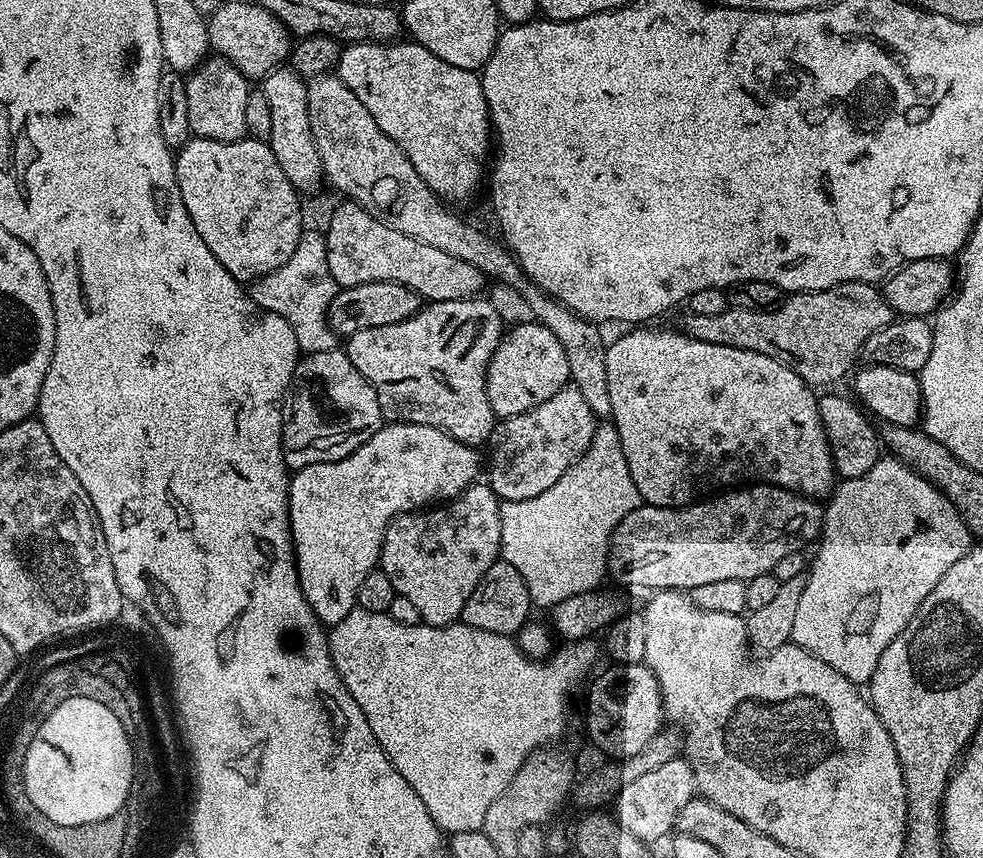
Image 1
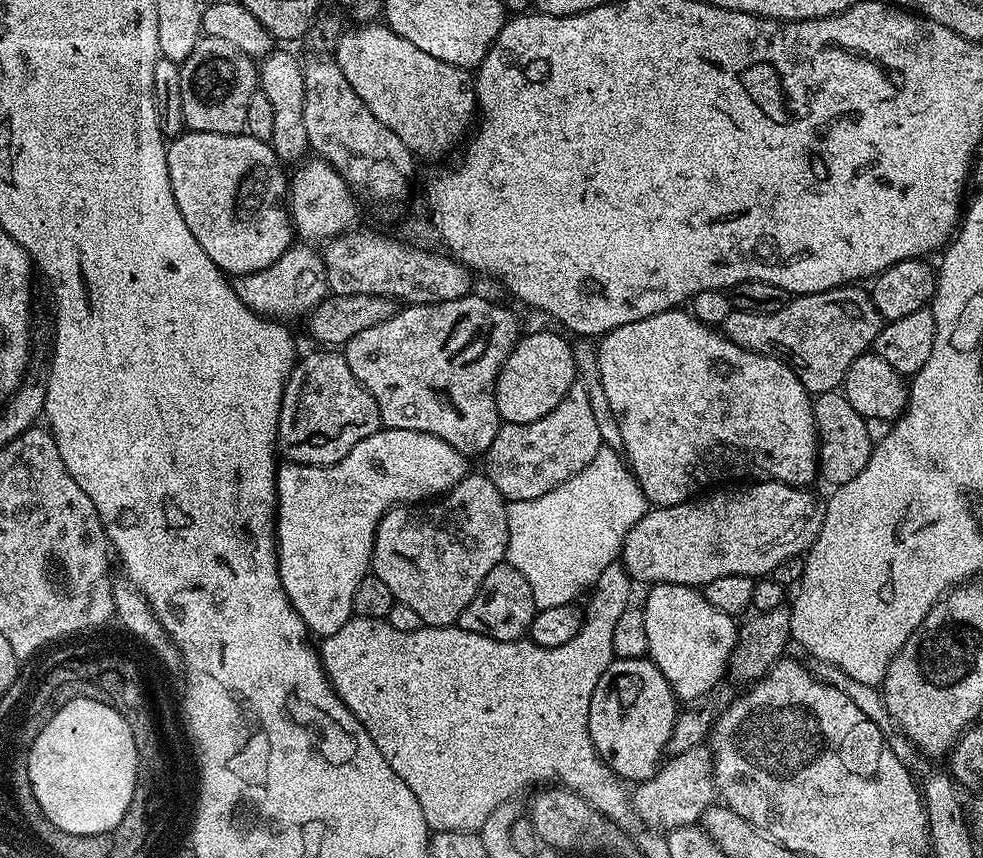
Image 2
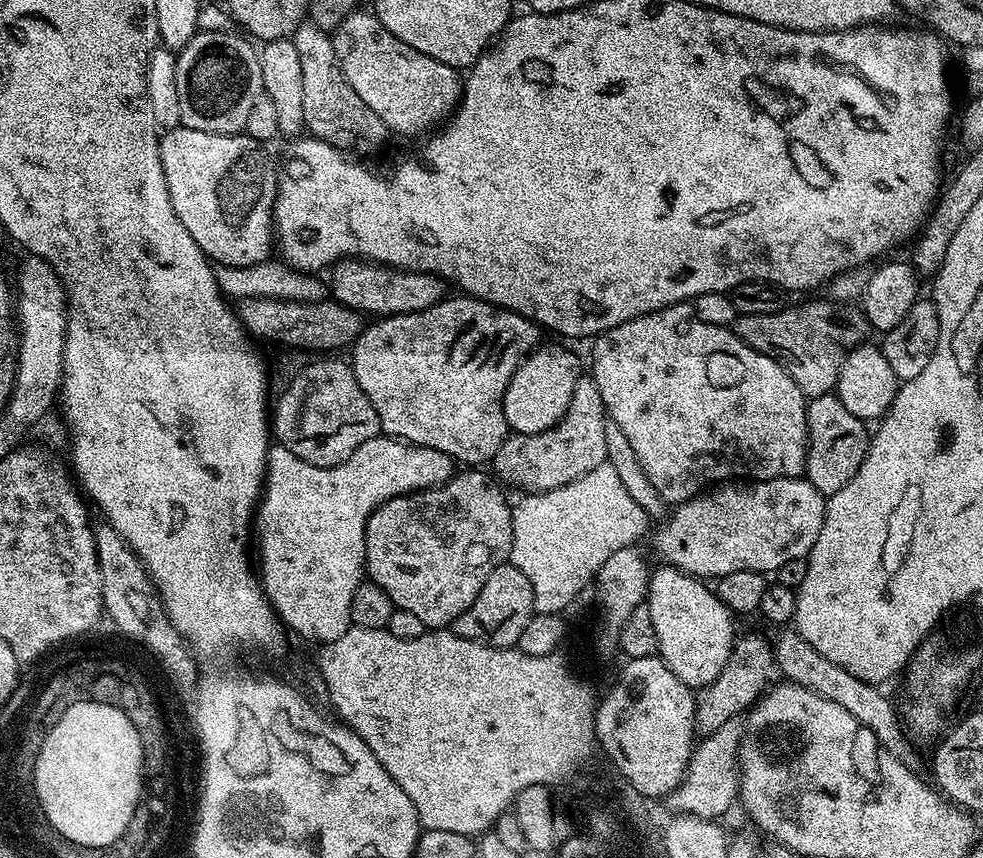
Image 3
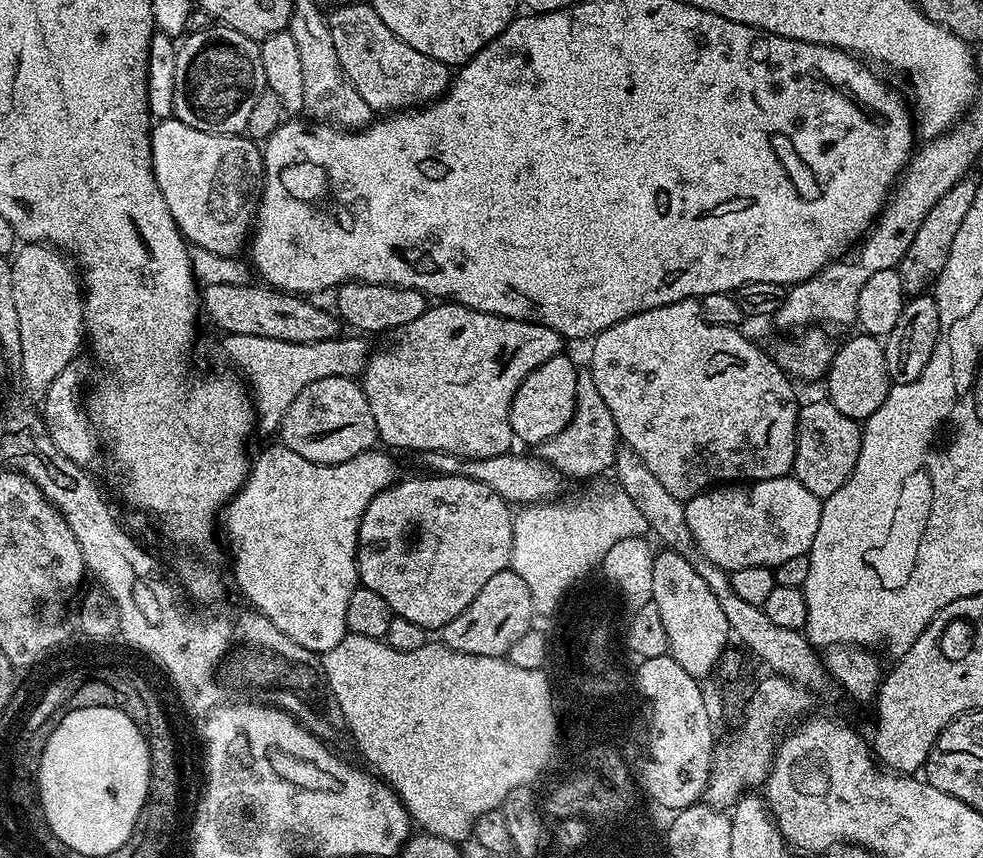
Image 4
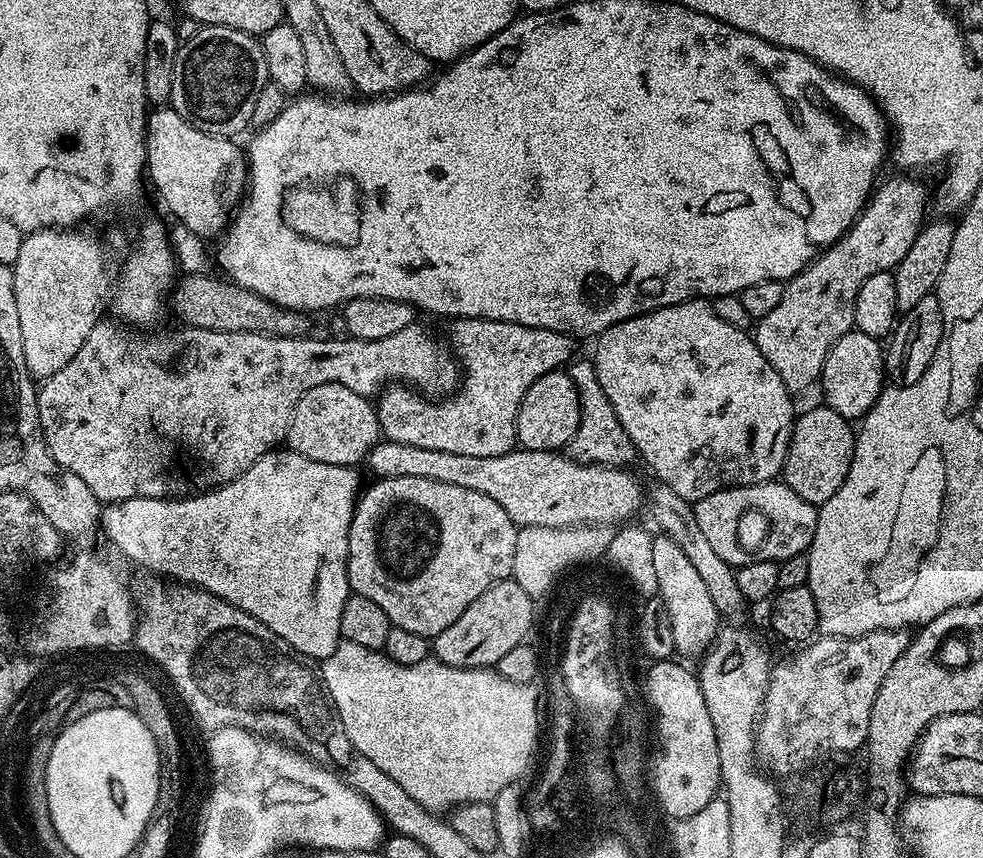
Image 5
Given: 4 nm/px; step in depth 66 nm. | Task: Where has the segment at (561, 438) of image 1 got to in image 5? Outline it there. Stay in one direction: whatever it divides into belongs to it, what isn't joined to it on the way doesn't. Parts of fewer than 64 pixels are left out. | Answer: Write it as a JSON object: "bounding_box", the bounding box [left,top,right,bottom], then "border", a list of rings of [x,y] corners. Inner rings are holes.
{"bounding_box":[567,359,637,468],"border":[[[591,359],[578,360],[571,365],[570,372],[580,395],[580,422],[574,438],[568,443],[567,455],[580,464],[601,464],[607,468],[631,465],[631,460],[637,459],[636,447],[634,442],[630,442],[630,434],[622,430],[622,422],[618,422],[618,414],[614,414],[610,398],[606,398],[606,394],[602,394],[602,386],[598,386],[595,363]]]}

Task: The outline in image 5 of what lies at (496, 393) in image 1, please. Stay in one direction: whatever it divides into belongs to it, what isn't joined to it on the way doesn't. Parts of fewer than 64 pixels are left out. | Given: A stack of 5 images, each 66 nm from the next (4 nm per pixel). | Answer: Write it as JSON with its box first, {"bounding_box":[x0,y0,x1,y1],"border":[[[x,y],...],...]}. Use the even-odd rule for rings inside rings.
{"bounding_box":[516,370,580,453],"border":[[[557,370],[542,374],[522,398],[516,419],[516,442],[519,447],[543,452],[559,453],[567,449],[580,422],[580,395],[576,381],[567,371]]]}

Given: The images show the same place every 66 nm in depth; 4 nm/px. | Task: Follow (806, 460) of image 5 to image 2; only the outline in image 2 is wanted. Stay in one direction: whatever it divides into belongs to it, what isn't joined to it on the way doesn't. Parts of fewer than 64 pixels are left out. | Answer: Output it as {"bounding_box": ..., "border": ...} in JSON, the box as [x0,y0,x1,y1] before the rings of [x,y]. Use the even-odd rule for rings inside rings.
{"bounding_box":[812,391,874,486],"border":[[[843,391],[821,392],[813,399],[812,413],[816,423],[818,441],[818,472],[831,486],[839,486],[858,478],[862,474],[862,466],[870,462],[870,454],[874,447],[874,436],[868,433],[869,421],[864,419],[854,406],[845,398]]]}

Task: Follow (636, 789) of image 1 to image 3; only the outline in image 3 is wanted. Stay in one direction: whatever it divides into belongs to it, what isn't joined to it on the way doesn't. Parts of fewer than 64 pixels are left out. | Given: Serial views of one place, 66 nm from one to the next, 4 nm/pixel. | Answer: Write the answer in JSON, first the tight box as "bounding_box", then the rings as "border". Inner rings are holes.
{"bounding_box":[670,720,742,820],"border":[[[736,720],[726,722],[722,730],[703,737],[693,747],[692,759],[688,762],[688,771],[685,772],[679,786],[670,794],[670,801],[677,809],[677,813],[686,816],[701,816],[703,820],[716,820],[727,810],[731,804],[735,805],[740,790],[740,777],[738,775],[738,753],[742,747],[742,735],[740,736],[739,723]]]}

